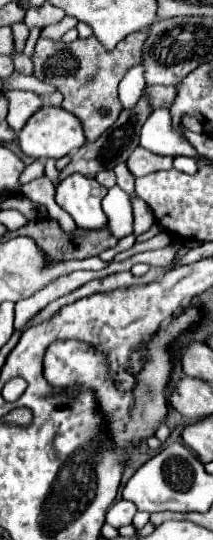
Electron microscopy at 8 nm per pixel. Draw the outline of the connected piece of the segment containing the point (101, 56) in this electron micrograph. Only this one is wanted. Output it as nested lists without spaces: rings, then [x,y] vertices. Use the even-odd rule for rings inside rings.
[[[139,30],[135,34],[129,34],[123,42],[115,46],[115,50],[105,50],[103,44],[91,36],[91,38],[77,38],[71,44],[55,42],[49,38],[39,38],[35,52],[33,52],[33,76],[37,76],[41,82],[47,82],[55,86],[63,94],[63,108],[71,114],[75,114],[81,124],[87,142],[95,142],[119,116],[121,104],[117,98],[117,86],[125,72],[141,62],[141,46],[147,38],[145,30]],[[95,76],[95,82],[89,82],[89,78]]]

